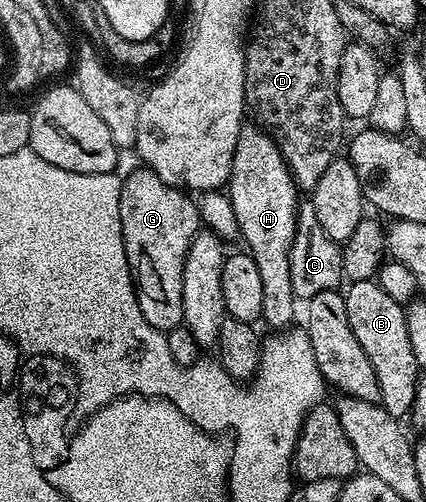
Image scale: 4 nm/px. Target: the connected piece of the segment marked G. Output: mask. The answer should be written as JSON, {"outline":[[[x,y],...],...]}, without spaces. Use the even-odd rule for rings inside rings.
{"outline":[[[142,165],[139,166],[139,168],[139,171],[134,171],[130,176],[125,176],[125,178],[122,179],[122,188],[120,189],[120,225],[122,226],[122,236],[124,237],[124,249],[126,250],[128,261],[130,262],[130,274],[134,277],[134,289],[138,292],[140,313],[144,313],[144,321],[148,321],[148,325],[152,325],[157,331],[165,333],[171,331],[174,327],[183,326],[182,278],[184,277],[184,261],[186,260],[186,254],[192,245],[195,235],[197,235],[200,230],[198,204],[183,188],[168,185],[155,171],[150,170],[149,167]]]}

